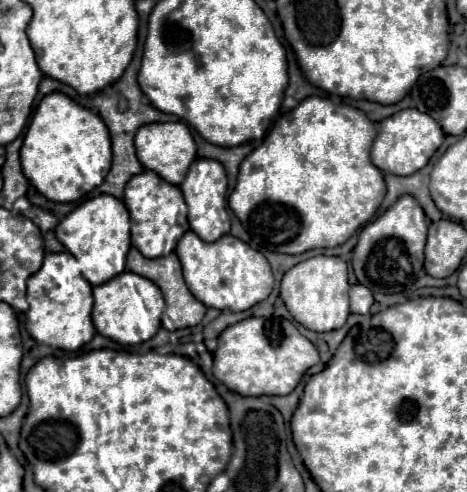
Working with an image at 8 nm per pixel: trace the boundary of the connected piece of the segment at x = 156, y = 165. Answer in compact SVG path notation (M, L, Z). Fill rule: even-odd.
M182 121L174 123L148 123L142 125L134 137L136 155L146 169L152 169L172 185L180 185L188 173L190 163L196 159L196 143Z

